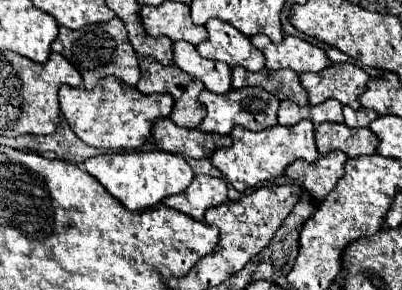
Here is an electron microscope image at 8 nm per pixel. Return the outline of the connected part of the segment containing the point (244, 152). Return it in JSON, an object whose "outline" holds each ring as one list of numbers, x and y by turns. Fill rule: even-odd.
{"outline":[[300,121,292,127,274,125,264,131,248,131,244,127,234,127,230,137,232,137,232,147,222,147,214,151,210,161,216,169,224,173,224,177,240,193,246,191,248,187,256,187,262,181,282,175,284,169,298,159,316,161,320,157,314,139,314,125,310,121]]}

